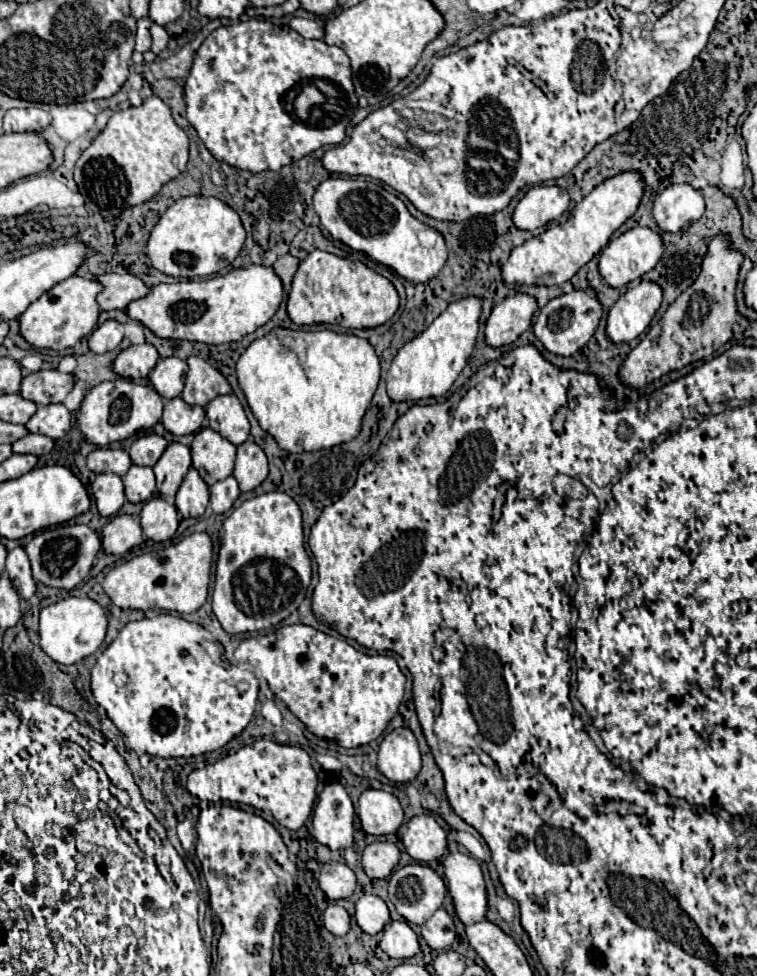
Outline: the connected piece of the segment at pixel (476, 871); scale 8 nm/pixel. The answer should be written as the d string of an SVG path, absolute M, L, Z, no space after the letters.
M448 854L444 858L444 874L458 918L466 926L484 920L488 912L488 898L480 864L468 854Z

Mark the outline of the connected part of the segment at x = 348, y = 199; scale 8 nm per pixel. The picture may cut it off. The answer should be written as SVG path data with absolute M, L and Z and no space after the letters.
M330 178L322 182L314 194L314 210L320 216L320 224L332 234L334 240L344 242L352 250L368 254L372 260L392 268L398 276L412 284L422 284L432 280L448 258L448 248L442 234L434 234L434 244L430 248L422 246L418 232L428 226L416 220L406 204L384 190L378 182L366 178Z

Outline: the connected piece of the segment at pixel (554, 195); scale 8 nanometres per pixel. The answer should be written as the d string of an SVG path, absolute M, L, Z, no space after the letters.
M534 186L518 202L514 210L514 224L520 230L536 230L548 222L560 218L570 204L566 188L560 186Z

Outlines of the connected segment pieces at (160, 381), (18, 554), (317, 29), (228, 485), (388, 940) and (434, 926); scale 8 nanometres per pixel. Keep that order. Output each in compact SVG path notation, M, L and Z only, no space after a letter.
M176 356L170 358L162 358L156 362L154 370L150 372L150 382L154 386L154 390L170 400L180 396L182 388L184 388L184 376L188 372L188 364Z
M14 548L14 550L8 552L8 558L6 558L6 576L10 578L10 582L16 588L20 598L28 600L28 598L34 596L36 582L32 578L30 560L28 560L24 548Z
M292 18L290 20L290 28L296 30L298 34L302 34L304 38L324 38L324 26L314 22L314 20L306 20L306 18Z
M228 476L226 480L220 480L214 486L210 486L210 506L216 514L228 512L238 496L240 496L240 488L234 476Z
M390 922L384 928L384 936L382 936L380 948L390 958L400 958L400 960L412 958L412 956L416 956L420 952L418 936L406 922Z
M440 908L434 912L434 916L422 926L422 938L432 950L446 950L456 940L456 926L452 916Z

